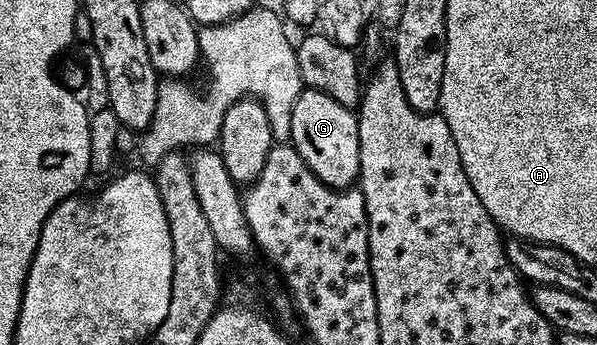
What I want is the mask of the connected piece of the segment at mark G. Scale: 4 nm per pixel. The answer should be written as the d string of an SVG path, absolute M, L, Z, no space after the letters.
M307 88L301 90L291 113L291 129L288 140L293 148L299 151L299 155L307 163L307 167L311 167L314 175L332 189L348 189L360 178L358 135L357 114L354 110L343 107L343 103L335 103L335 99L331 99L331 95L323 95L323 91Z

